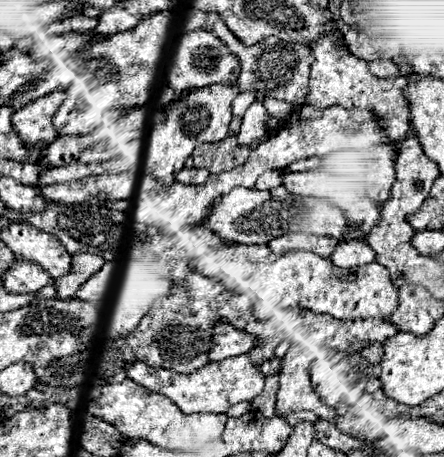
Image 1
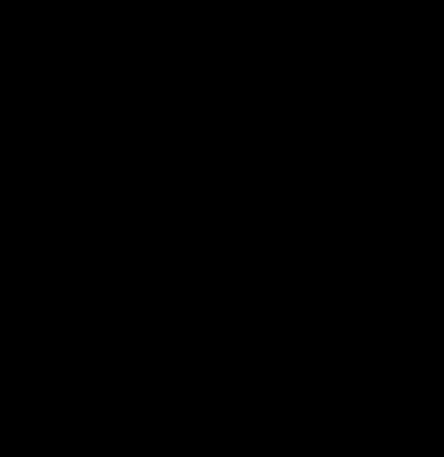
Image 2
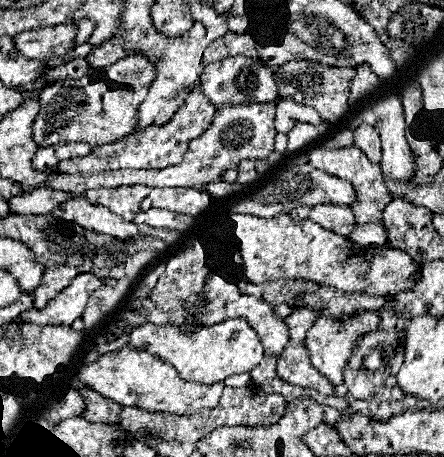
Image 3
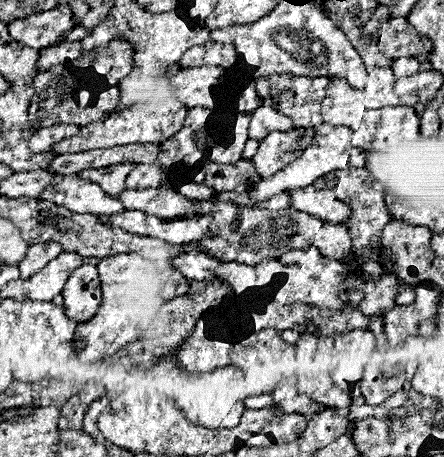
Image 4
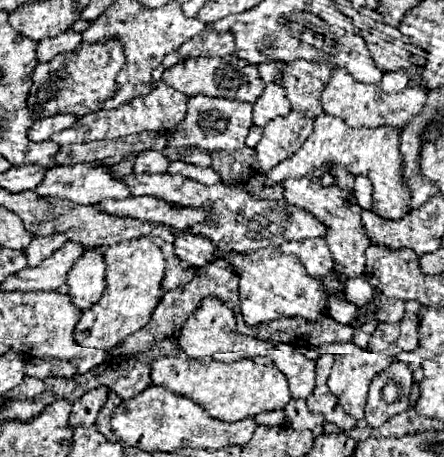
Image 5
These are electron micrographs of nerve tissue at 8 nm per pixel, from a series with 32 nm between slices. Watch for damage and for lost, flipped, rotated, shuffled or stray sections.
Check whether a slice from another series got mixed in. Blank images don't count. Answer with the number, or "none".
none

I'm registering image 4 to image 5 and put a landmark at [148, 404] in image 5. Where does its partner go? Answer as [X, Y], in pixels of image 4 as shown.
[133, 404]

